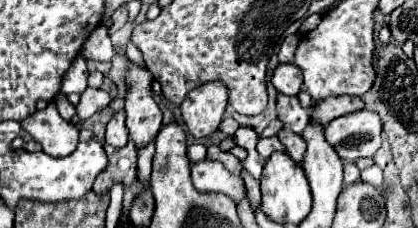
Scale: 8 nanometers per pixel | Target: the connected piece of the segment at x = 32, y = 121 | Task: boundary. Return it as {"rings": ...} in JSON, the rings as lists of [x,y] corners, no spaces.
{"rings":[[[49,102],[45,110],[39,110],[23,120],[21,126],[37,142],[41,142],[43,152],[53,158],[65,158],[77,148],[79,128],[59,116],[55,102]]]}

